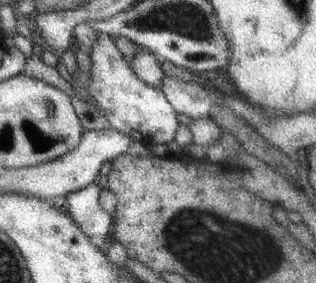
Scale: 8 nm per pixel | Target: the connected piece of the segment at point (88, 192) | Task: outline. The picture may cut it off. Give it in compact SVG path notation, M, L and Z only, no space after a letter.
M91 183L67 196L68 213L79 228L99 247L110 239L109 230L113 216L100 207L100 194L103 188Z

